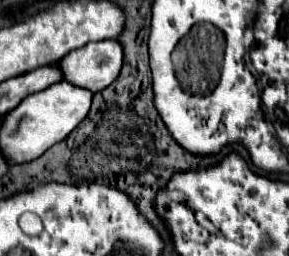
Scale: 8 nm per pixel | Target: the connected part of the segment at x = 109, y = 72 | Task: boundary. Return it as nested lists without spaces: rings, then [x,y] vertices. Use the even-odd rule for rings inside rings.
[[[101,40],[89,42],[69,52],[59,60],[57,66],[65,82],[91,92],[99,92],[119,76],[121,62],[123,62],[121,44],[117,40]]]

